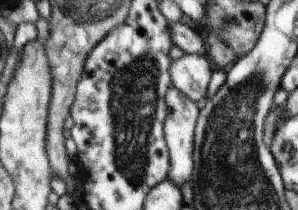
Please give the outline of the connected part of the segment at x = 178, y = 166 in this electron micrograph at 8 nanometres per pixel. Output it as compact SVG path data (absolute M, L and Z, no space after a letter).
M172 88L168 90L167 96L164 98L167 103L168 116L164 120L164 139L168 147L169 166L168 180L175 187L179 187L179 191L184 183L190 181L193 152L193 129L199 114L199 107L187 99L183 93Z

